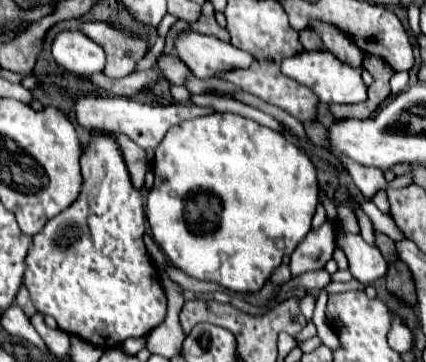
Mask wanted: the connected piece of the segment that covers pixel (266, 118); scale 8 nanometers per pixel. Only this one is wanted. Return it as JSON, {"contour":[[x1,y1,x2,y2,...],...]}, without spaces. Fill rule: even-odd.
{"contour":[[209,93,192,94,190,102,198,106,212,107,217,112,240,114,278,132,283,130,282,124,272,116,233,98,221,97]]}

